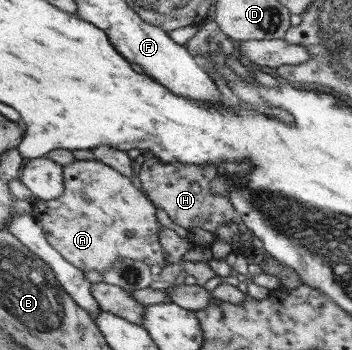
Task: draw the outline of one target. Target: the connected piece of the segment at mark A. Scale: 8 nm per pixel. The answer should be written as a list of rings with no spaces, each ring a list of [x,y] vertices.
[[[74,160],[63,167],[65,175],[65,193],[58,200],[37,199],[33,214],[42,222],[48,241],[69,262],[83,270],[93,269],[101,275],[118,261],[118,258],[130,258],[145,261],[150,265],[166,265],[166,249],[163,249],[160,232],[162,225],[156,217],[157,206],[146,193],[136,189],[127,175],[120,173],[111,165],[98,160]]]

